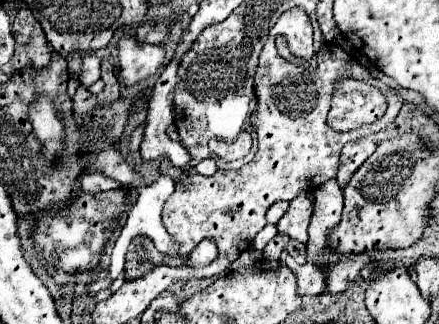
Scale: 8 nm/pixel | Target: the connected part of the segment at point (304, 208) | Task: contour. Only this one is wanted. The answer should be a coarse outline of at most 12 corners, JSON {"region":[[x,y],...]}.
{"region":[[313,193],[290,201],[277,223],[279,233],[307,243]]}

